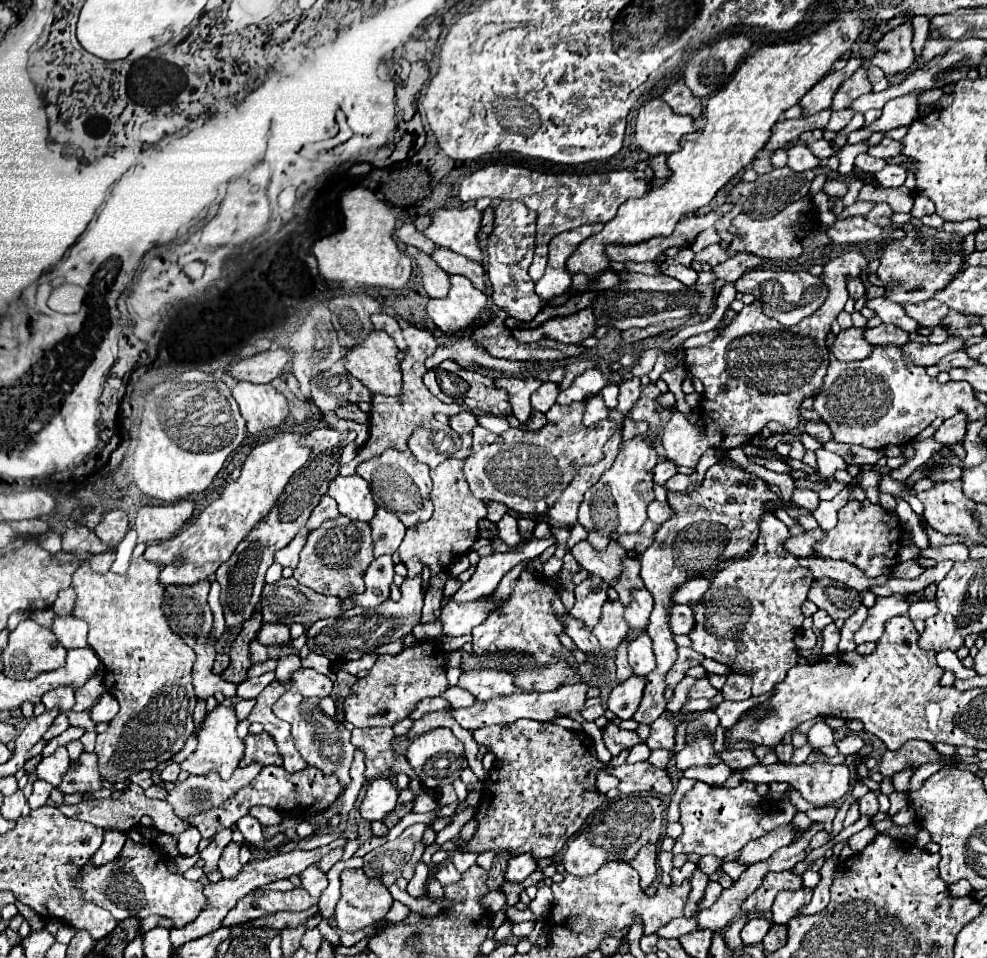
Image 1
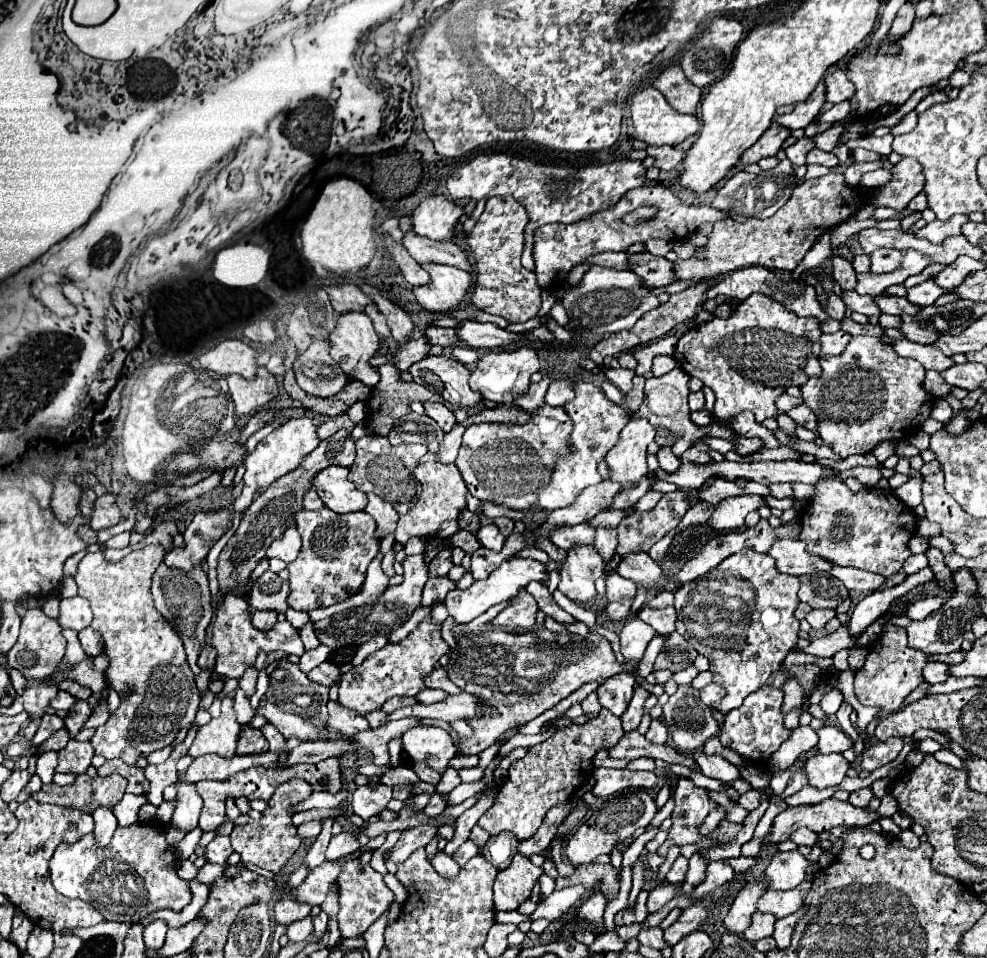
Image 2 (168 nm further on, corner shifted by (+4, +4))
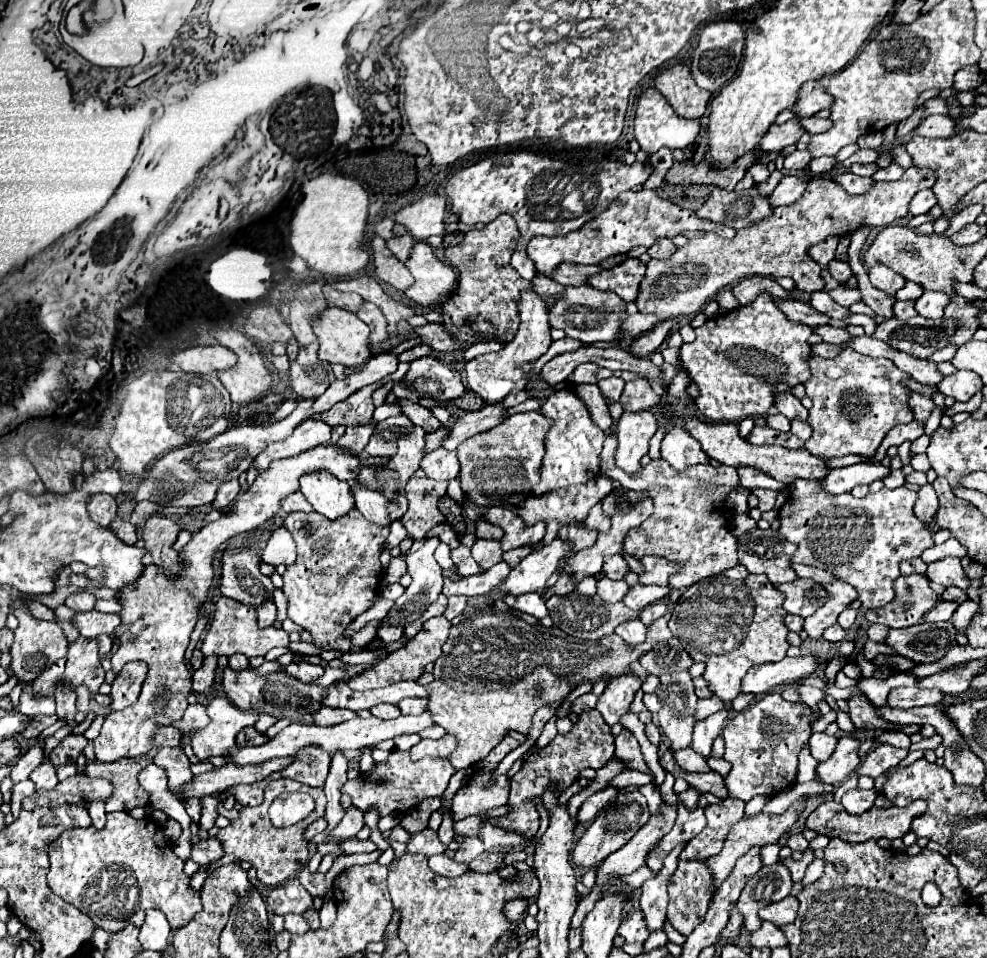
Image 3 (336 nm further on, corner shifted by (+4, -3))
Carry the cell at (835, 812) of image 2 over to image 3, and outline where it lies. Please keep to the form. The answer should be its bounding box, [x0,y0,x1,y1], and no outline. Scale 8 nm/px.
[805,800,927,842]

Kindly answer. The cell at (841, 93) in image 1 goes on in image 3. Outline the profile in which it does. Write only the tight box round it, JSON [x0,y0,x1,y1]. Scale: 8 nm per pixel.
[793,82,833,116]

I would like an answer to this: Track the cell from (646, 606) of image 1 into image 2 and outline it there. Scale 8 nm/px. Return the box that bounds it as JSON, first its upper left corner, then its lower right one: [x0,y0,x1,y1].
[605,573,637,601]

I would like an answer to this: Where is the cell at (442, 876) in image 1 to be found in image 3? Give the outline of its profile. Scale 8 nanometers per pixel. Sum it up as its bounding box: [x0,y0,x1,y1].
[429,854,467,878]

